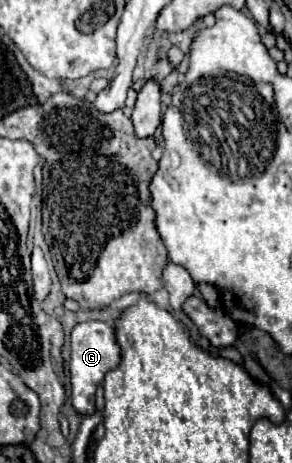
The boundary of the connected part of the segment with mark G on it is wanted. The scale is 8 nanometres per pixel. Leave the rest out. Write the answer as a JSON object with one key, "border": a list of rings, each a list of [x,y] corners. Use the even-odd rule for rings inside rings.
{"border":[[[89,320],[89,322],[81,322],[75,326],[75,330],[71,332],[69,374],[71,374],[71,386],[73,386],[71,402],[79,416],[91,416],[95,412],[95,390],[97,390],[99,382],[103,380],[103,376],[109,370],[117,368],[119,362],[121,362],[121,346],[117,344],[113,324]]]}

